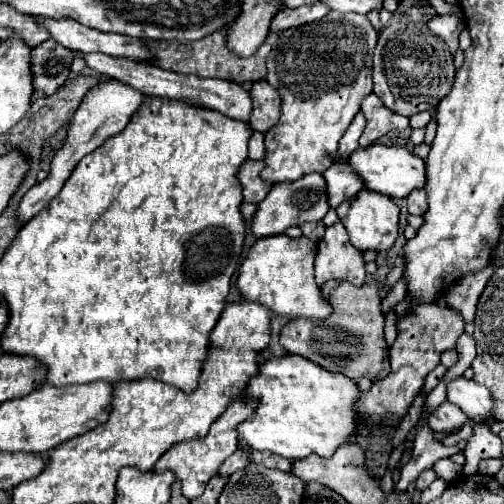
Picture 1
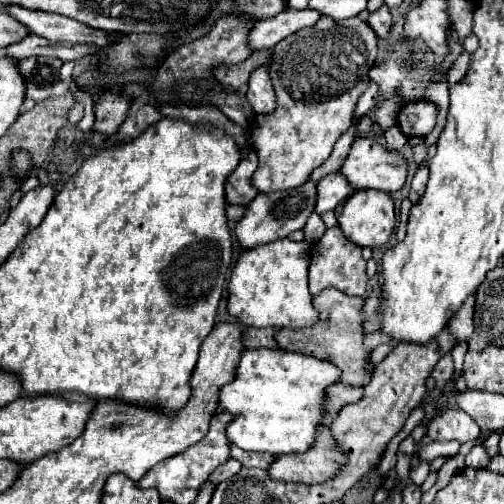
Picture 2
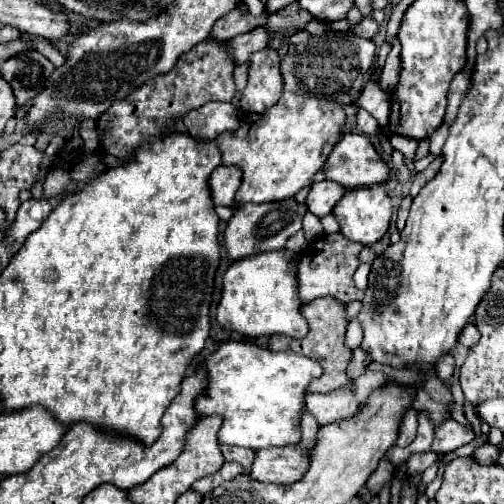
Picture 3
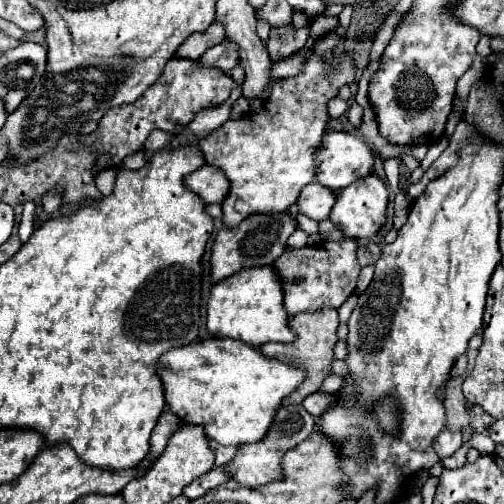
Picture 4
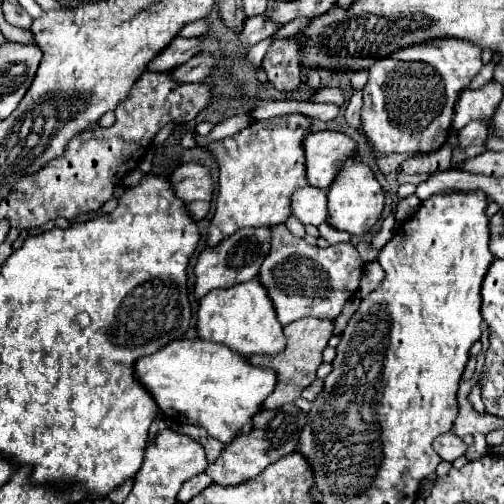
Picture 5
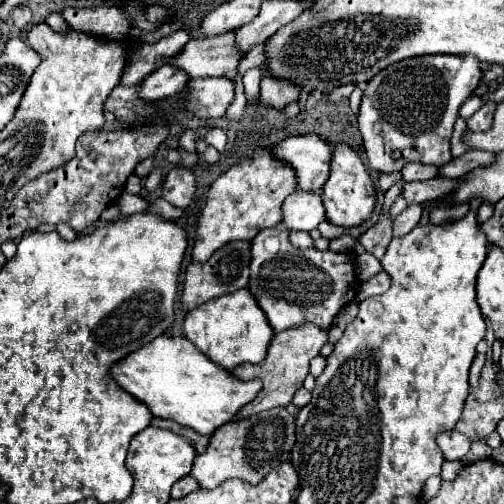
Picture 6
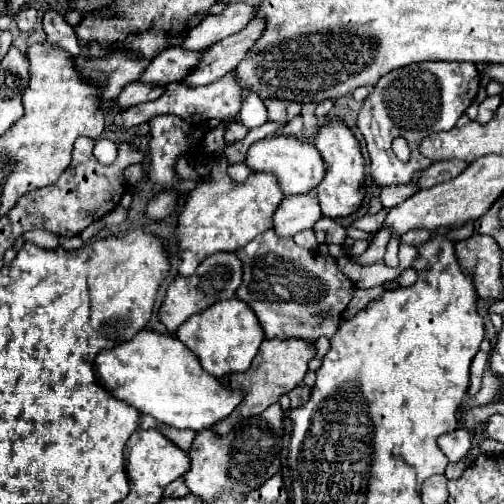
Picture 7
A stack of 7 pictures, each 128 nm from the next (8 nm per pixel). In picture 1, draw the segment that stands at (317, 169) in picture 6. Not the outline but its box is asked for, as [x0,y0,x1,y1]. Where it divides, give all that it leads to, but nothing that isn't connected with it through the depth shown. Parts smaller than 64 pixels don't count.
[348,144,426,198]

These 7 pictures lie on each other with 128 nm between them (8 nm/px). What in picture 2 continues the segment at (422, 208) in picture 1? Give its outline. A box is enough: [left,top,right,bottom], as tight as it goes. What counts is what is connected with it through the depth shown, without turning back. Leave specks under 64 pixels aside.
[410,166,428,204]

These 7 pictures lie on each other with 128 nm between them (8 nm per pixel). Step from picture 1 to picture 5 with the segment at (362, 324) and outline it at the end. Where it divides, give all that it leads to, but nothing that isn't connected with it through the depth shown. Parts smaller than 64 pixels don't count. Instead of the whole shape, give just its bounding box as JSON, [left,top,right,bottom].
[248,318,334,410]

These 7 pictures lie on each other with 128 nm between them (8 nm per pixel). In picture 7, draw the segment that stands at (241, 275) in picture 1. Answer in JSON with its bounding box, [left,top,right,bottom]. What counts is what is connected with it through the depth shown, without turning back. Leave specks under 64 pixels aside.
[176,298,264,378]

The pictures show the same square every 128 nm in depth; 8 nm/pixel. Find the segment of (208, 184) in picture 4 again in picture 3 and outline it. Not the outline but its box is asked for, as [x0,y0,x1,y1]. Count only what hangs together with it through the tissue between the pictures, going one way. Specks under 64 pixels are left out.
[208,166,240,206]

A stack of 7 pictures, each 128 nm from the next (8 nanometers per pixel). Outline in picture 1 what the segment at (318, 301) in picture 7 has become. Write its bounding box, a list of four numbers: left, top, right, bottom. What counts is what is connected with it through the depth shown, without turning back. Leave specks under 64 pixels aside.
[314,220,366,286]

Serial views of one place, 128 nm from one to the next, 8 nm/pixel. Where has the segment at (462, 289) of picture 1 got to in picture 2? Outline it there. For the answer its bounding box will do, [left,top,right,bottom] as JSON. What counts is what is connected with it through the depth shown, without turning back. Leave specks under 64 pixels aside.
[448,296,474,342]

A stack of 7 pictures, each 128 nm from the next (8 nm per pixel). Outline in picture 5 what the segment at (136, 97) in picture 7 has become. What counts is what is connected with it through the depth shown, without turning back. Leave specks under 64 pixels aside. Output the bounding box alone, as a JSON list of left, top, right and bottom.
[170,54,214,84]

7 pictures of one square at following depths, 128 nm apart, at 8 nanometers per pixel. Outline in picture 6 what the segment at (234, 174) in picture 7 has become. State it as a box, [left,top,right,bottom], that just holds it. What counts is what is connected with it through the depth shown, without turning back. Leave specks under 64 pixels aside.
[203,128,227,153]

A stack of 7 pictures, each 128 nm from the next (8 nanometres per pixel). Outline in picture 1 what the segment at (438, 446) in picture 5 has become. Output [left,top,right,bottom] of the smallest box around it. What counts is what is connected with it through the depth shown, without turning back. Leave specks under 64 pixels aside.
[428,402,472,434]

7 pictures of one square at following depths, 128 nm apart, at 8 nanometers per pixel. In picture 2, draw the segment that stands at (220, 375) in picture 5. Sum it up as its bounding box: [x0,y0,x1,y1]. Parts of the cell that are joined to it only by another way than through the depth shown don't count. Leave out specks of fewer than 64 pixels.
[218,348,340,456]

